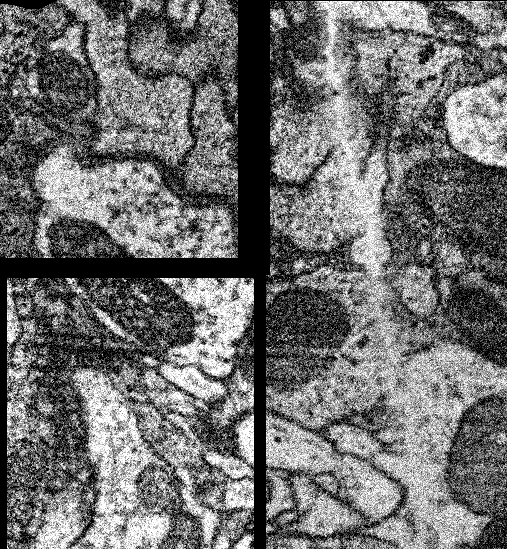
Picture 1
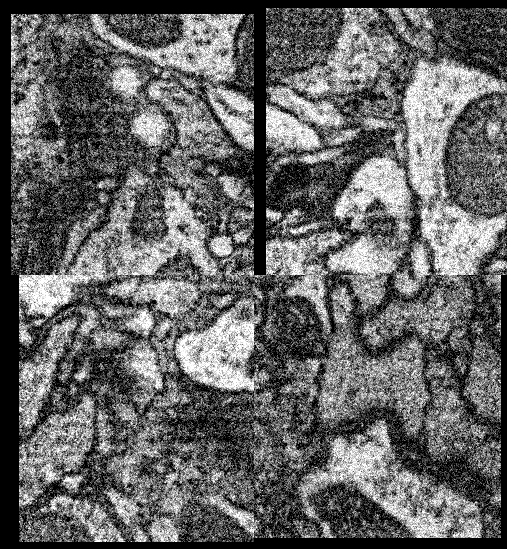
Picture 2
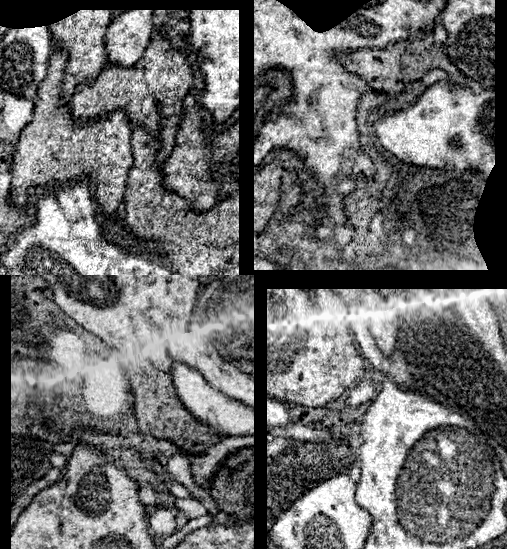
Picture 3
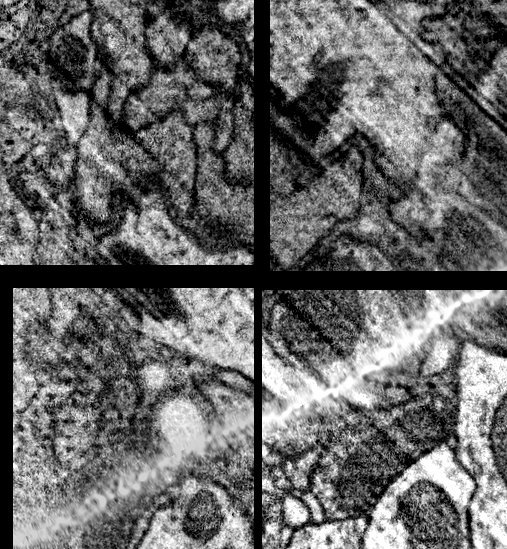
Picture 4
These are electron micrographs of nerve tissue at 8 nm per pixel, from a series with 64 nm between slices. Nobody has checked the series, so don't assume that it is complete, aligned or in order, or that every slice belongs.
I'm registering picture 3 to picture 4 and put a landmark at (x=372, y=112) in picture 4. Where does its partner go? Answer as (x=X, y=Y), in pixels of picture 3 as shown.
(x=297, y=136)

